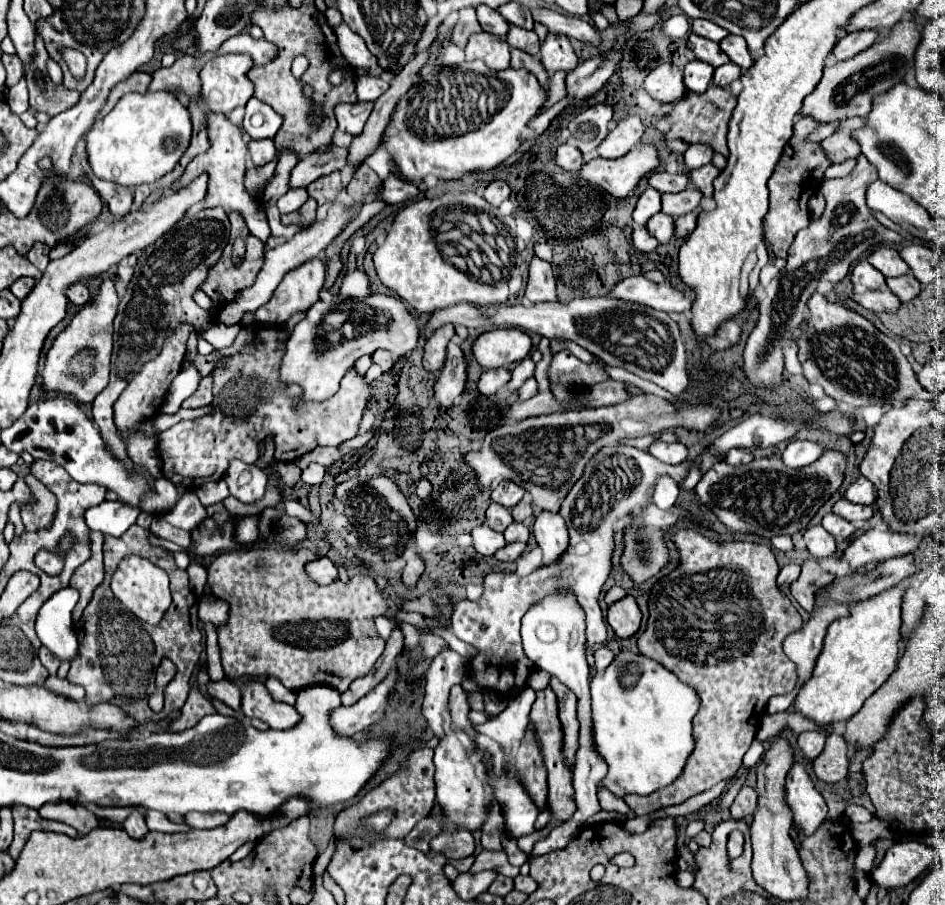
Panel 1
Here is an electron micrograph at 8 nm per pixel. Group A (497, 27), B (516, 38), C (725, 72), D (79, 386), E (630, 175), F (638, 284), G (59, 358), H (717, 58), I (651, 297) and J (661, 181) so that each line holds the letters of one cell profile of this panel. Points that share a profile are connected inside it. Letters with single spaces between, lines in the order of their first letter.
A
B
C
D G
E
F I
H
J

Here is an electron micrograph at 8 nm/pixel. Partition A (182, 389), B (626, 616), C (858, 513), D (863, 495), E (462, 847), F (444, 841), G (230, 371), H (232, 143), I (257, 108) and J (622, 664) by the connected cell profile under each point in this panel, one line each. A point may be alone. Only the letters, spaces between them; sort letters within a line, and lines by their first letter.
A
B
C
D
E F
G
H
I
J

